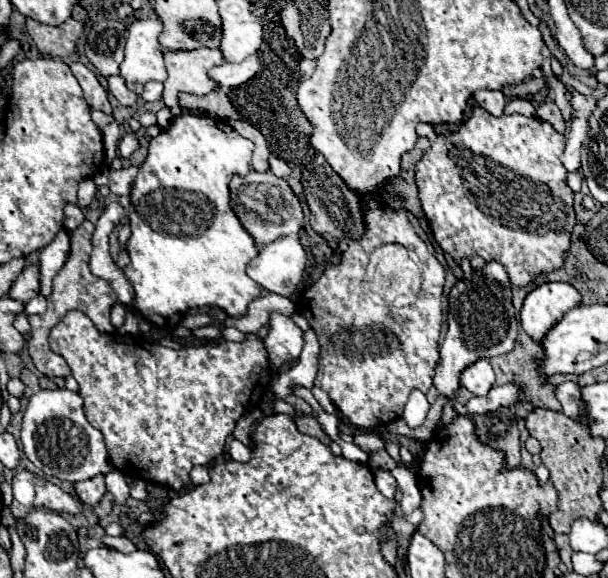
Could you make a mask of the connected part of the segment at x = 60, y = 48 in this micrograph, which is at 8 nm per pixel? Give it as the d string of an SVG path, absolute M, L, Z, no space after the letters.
M27 18L27 30L43 54L49 54L53 58L65 58L73 54L79 42L79 34L83 32L83 24L67 18L59 26L47 26Z

